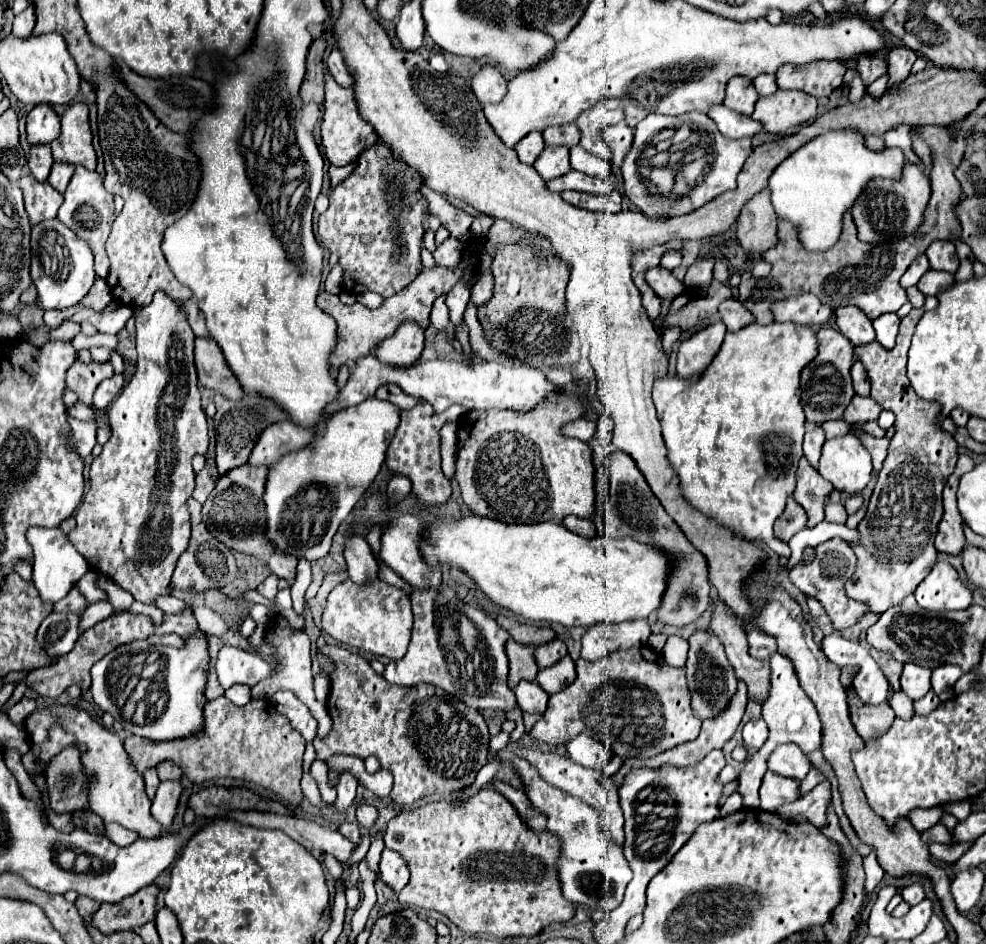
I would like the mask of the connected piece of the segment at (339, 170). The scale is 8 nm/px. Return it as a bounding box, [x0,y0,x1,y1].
[328,163,354,189]

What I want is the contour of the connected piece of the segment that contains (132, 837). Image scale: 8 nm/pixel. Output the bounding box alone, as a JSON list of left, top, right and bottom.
[104,823,138,847]

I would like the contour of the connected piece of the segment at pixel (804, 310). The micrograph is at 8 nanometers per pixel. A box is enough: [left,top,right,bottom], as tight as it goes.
[772,293,832,325]

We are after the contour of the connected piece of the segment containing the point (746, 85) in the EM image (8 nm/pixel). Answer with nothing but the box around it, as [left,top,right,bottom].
[724,77,758,115]

